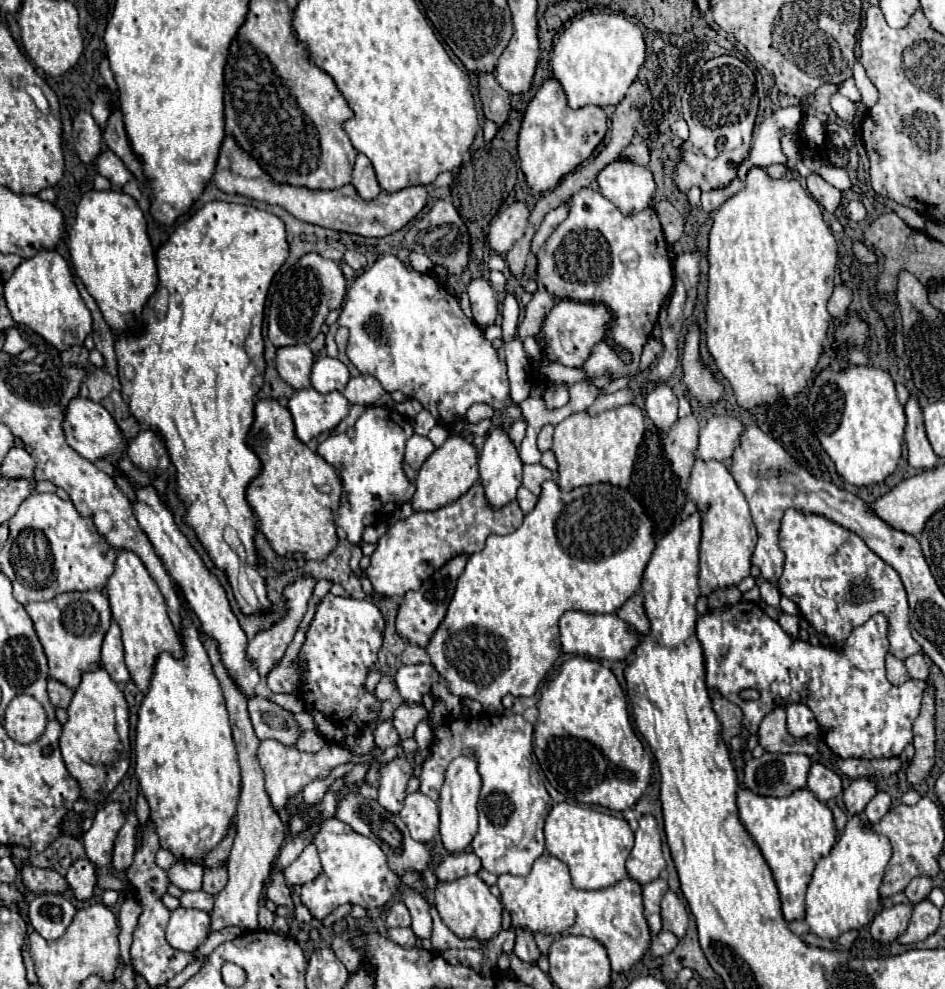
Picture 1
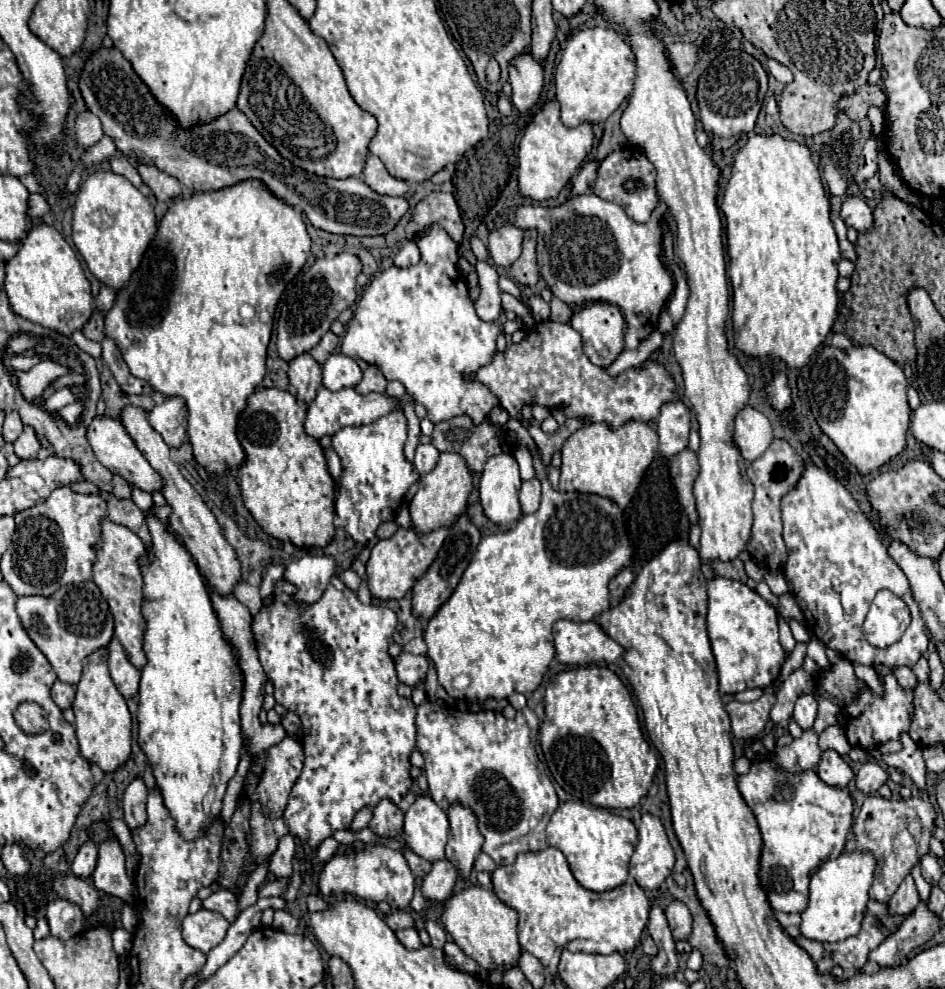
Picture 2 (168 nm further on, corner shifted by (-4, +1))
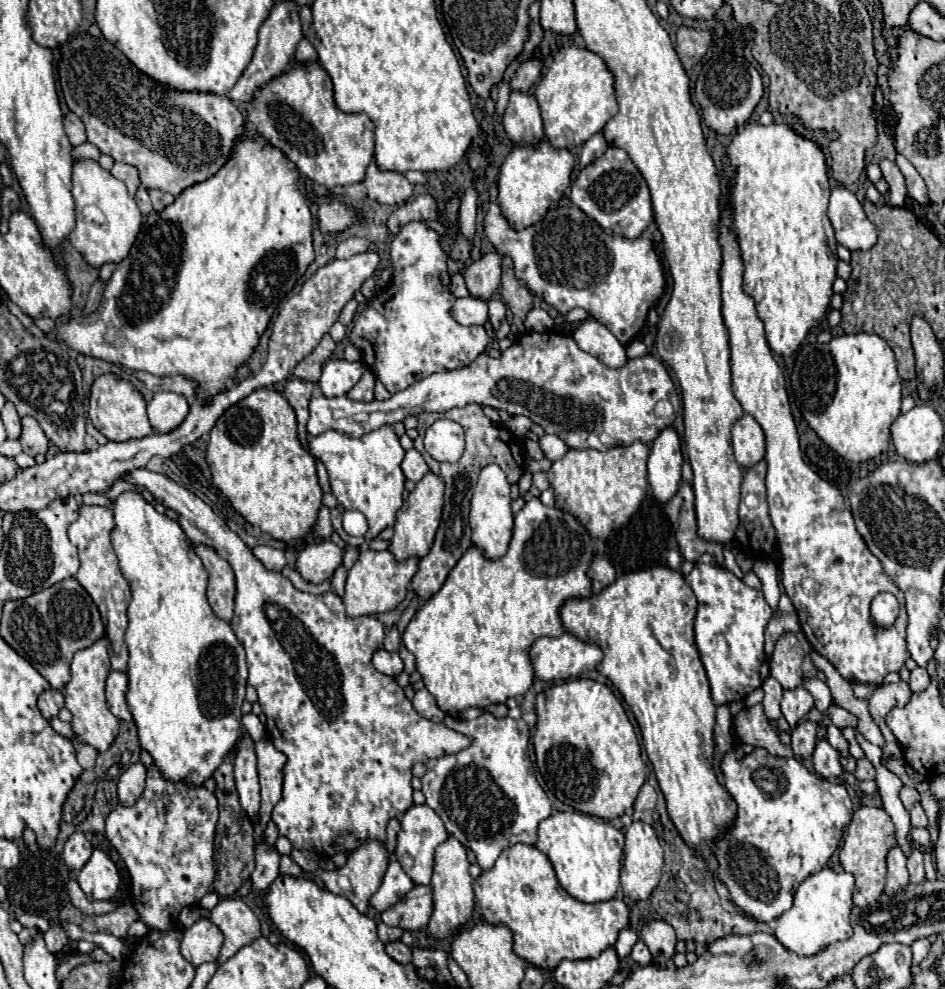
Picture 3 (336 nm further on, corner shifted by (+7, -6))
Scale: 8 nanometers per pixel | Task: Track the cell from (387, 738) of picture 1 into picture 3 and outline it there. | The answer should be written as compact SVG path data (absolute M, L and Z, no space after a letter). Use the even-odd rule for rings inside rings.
M139 467L125 473L123 481L147 489L157 503L177 511L181 529L191 543L209 545L225 561L229 561L235 571L237 593L231 627L247 653L247 683L255 687L259 705L267 715L265 731L273 745L287 755L283 769L283 799L273 809L273 823L277 825L279 835L287 837L295 849L313 851L325 857L333 857L339 851L351 853L365 839L383 841L387 821L403 815L403 811L413 805L413 763L461 751L461 747L469 745L469 739L465 739L465 735L457 735L457 731L451 731L441 723L419 717L397 681L373 667L371 659L375 651L383 649L385 639L385 625L377 617L347 617L341 597L333 591L323 595L303 593L295 589L283 573L267 571L253 557L251 549L233 531L229 531L225 521L219 519L209 505L167 475ZM349 835L351 847L345 847L345 839Z

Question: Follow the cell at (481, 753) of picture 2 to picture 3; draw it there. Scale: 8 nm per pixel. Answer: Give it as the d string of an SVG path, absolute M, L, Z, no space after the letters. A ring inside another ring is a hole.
M427 689L415 693L413 707L421 717L443 723L445 727L471 739L467 749L429 759L425 763L427 771L421 777L421 791L427 805L443 819L445 829L475 853L483 871L489 871L495 865L503 849L517 843L533 845L537 841L537 825L551 815L551 801L537 783L527 753L527 723L511 717L495 719L491 713L483 713L473 721L453 719L449 713L437 707Z

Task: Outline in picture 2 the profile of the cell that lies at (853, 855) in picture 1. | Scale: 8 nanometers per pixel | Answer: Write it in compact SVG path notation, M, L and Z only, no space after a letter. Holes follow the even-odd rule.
M852 852L840 854L834 860L826 860L810 880L810 902L808 908L800 914L802 924L800 932L804 938L818 942L840 942L860 932L860 924L864 918L868 890L872 884L876 860L868 852Z

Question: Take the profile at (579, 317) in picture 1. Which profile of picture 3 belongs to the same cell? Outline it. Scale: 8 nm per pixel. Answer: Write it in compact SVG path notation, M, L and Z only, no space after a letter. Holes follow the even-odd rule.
M585 319L575 331L573 339L579 345L579 349L595 355L605 363L607 367L623 367L627 363L625 347L617 341L617 337L599 321Z

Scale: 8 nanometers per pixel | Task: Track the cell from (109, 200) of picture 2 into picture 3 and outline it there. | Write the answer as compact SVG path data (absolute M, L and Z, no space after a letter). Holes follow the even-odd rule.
M79 161L73 165L73 199L75 199L75 229L69 233L71 245L81 253L83 261L95 269L105 263L119 265L127 255L141 229L141 211L133 197L127 195L125 185L103 171L97 161Z

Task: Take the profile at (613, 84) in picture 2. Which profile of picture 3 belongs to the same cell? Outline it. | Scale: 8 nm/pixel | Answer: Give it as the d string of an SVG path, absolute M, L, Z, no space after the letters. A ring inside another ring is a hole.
M563 47L547 73L541 77L535 99L543 117L543 131L555 149L571 149L583 145L589 137L599 133L605 123L619 111L615 97L615 75L605 59L587 47Z

